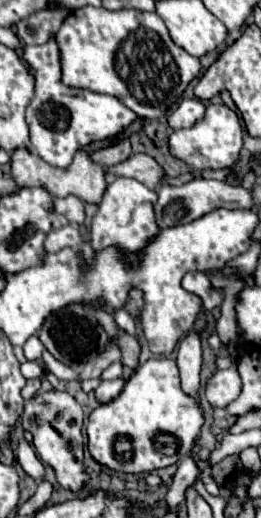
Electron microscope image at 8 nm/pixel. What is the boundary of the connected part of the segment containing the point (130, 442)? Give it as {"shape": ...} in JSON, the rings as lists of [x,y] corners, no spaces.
{"shape":[[[150,358],[148,362],[140,364],[134,370],[134,374],[126,380],[126,386],[118,398],[114,398],[106,406],[98,406],[90,414],[90,422],[86,428],[88,450],[98,464],[108,466],[110,470],[116,470],[122,474],[152,472],[152,470],[166,468],[180,462],[192,450],[202,424],[204,424],[204,416],[200,406],[180,390],[176,362],[170,358]]]}

